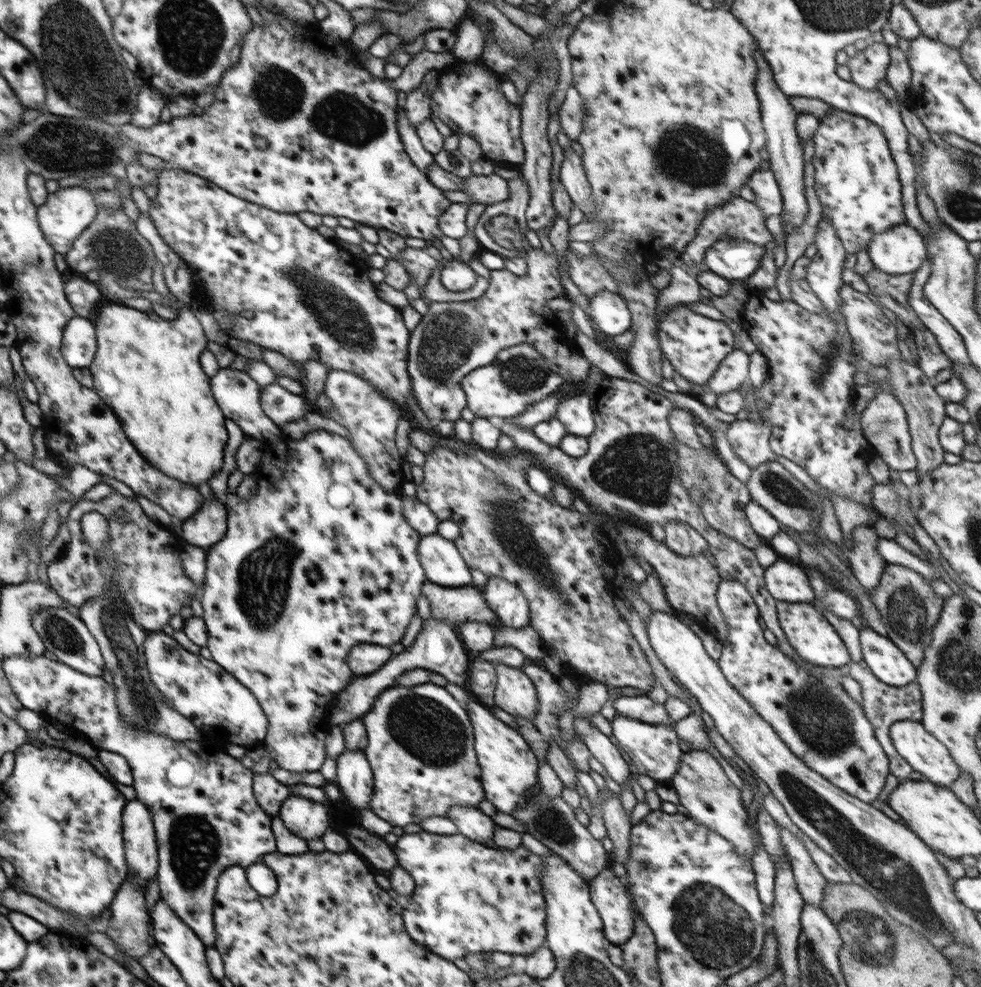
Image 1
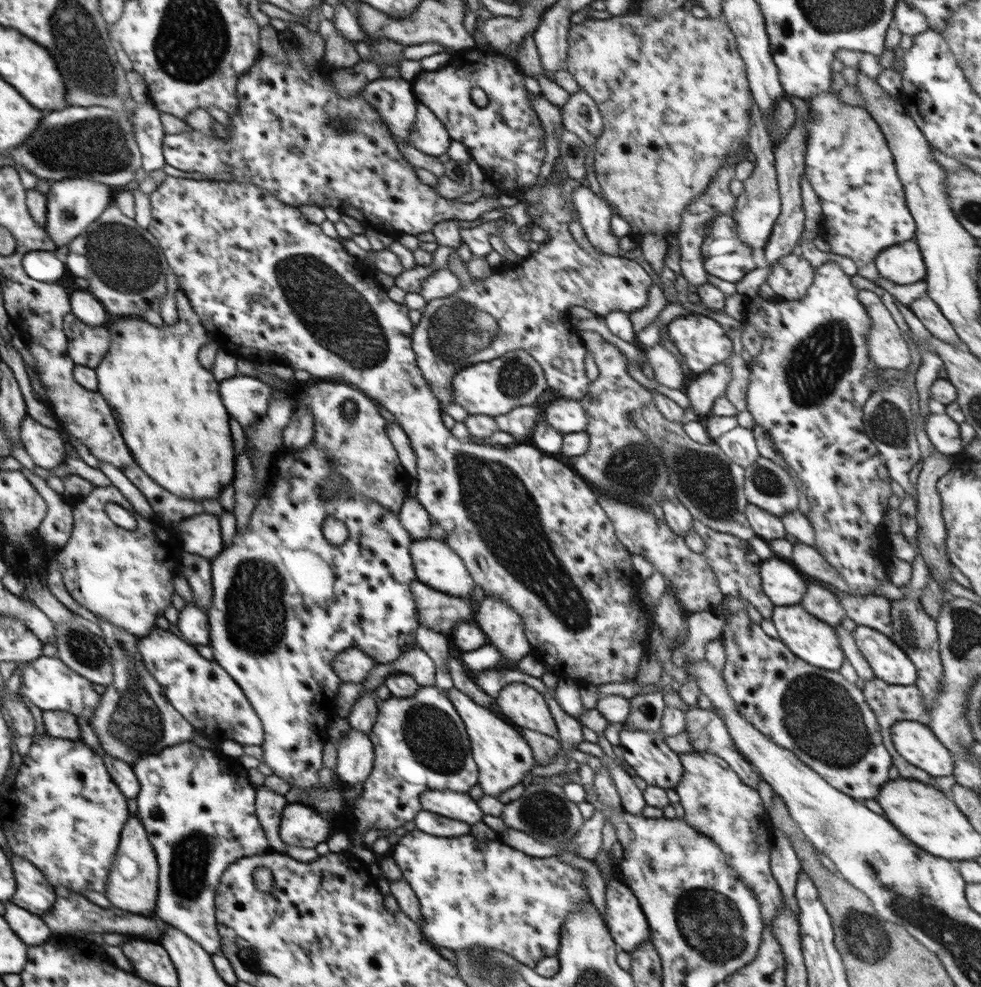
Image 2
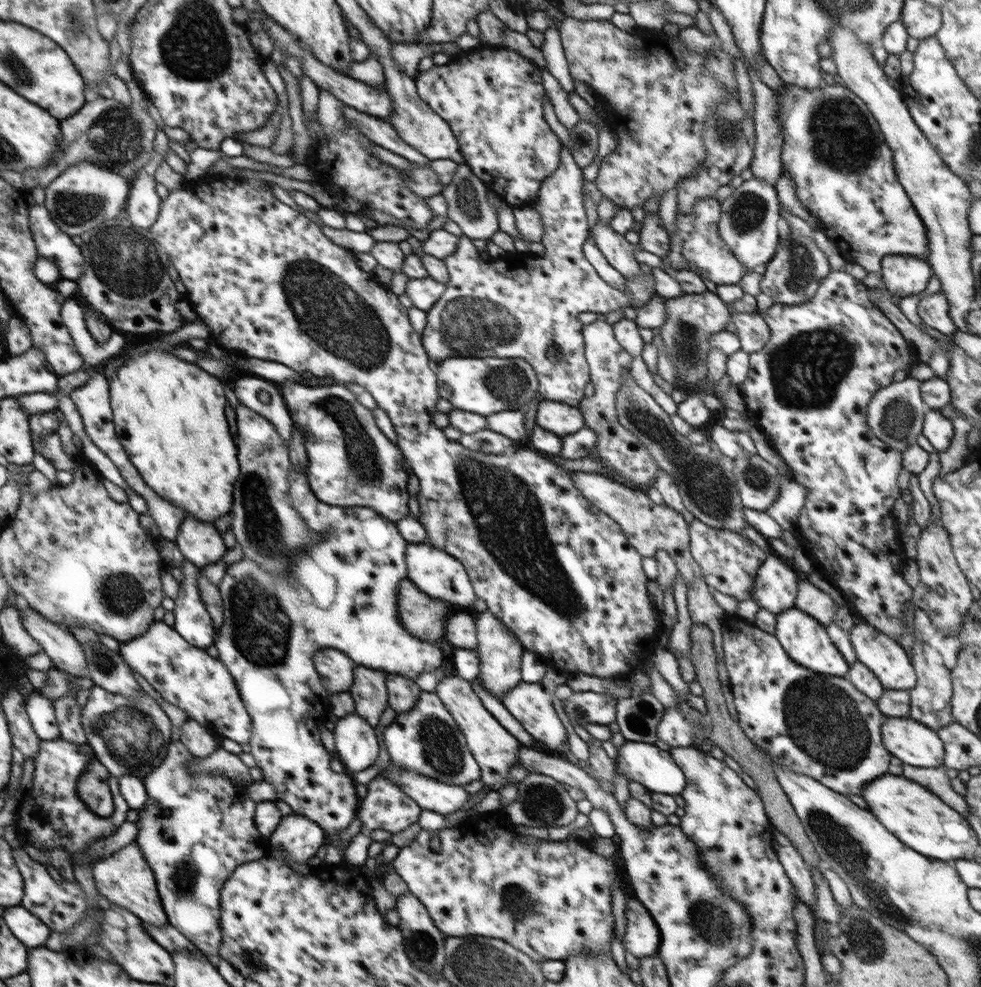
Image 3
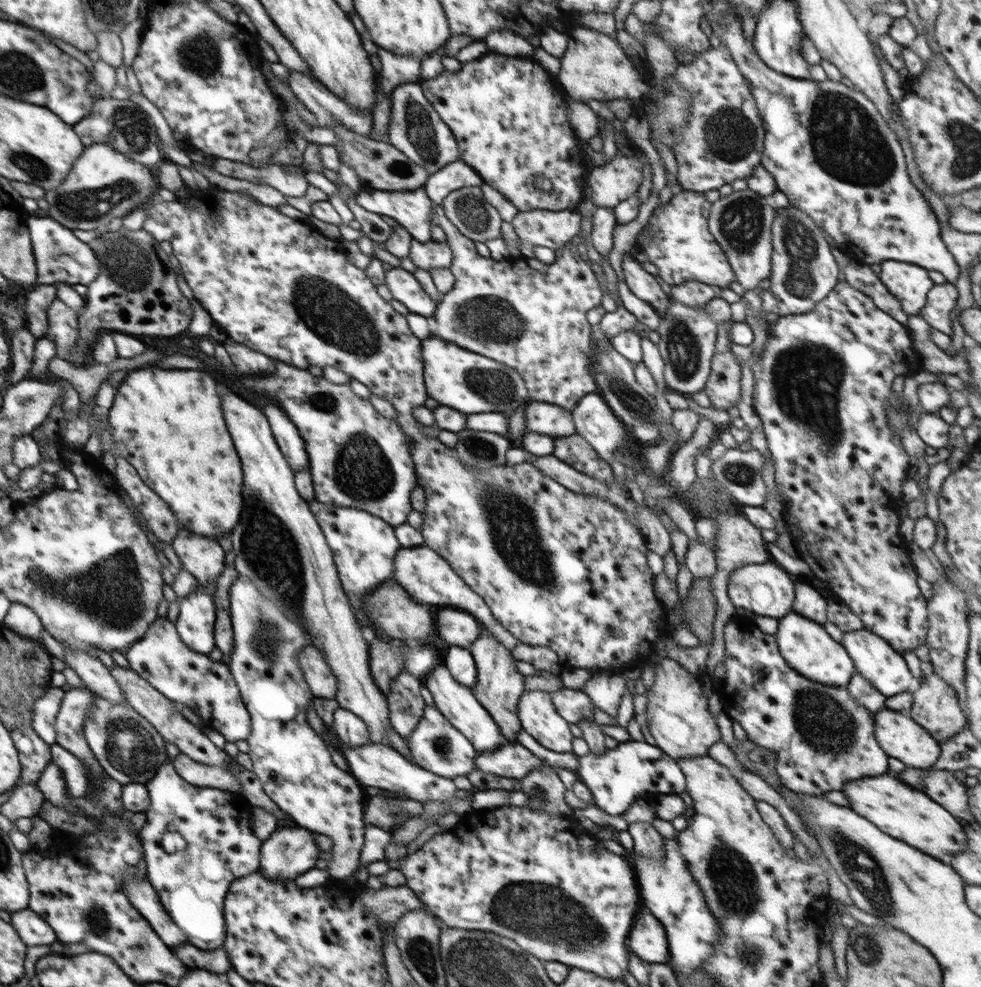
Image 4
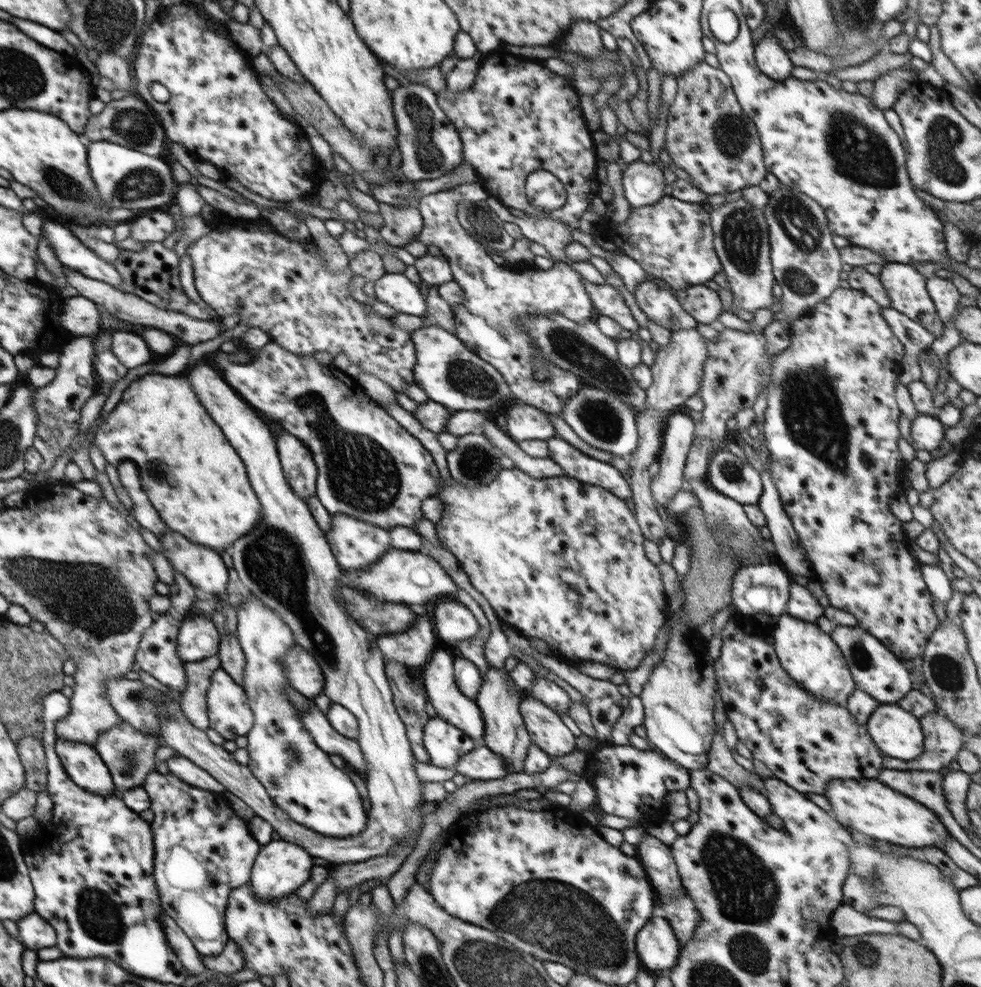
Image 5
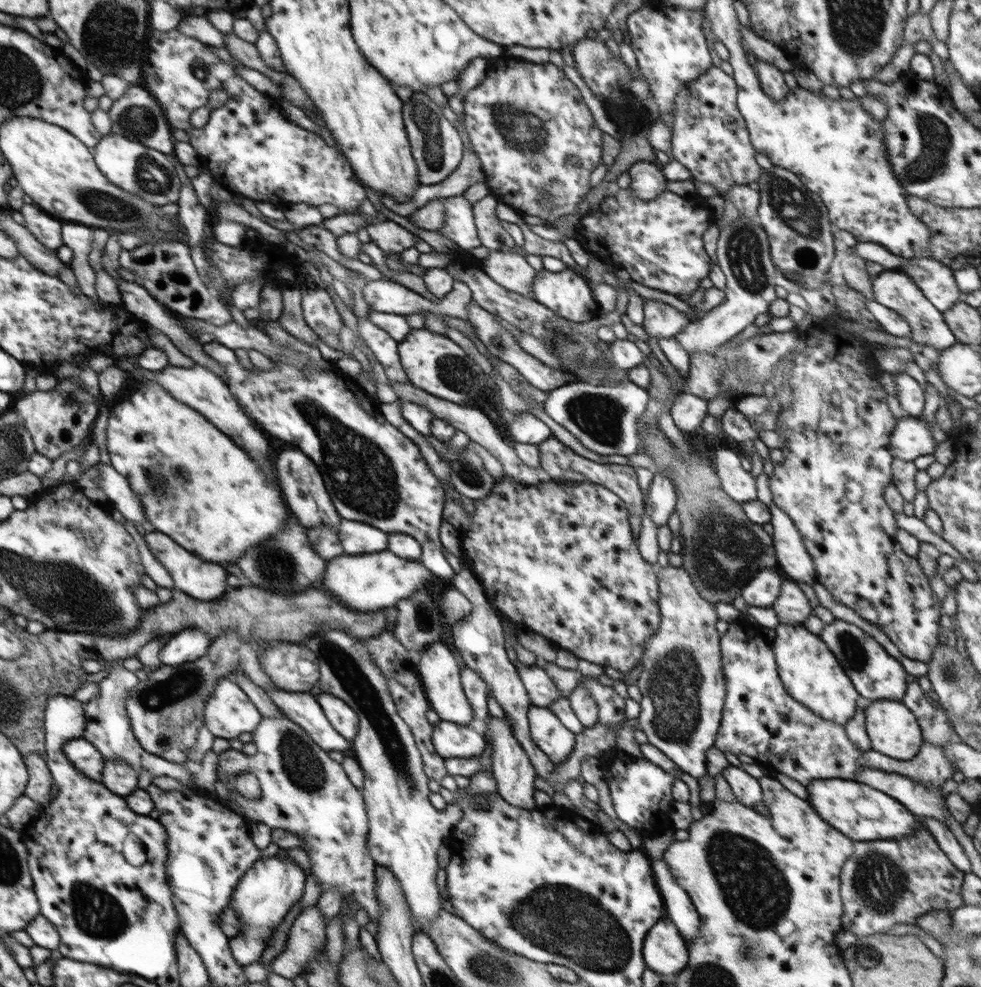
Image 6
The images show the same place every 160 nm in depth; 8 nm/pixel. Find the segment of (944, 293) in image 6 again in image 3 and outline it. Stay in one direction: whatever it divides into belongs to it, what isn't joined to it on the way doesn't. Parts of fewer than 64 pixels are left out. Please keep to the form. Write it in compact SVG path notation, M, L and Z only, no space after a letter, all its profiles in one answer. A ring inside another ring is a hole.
M942 291L929 294L920 300L918 314L930 328L946 336L954 336L957 328L949 315L950 303Z

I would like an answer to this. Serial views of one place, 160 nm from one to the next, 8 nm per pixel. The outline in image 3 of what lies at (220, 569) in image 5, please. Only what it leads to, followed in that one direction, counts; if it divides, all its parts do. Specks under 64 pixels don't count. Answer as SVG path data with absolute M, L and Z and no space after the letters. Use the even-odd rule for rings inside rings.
M188 516L180 525L178 536L175 543L188 562L195 564L200 569L204 569L208 564L216 564L220 558L223 558L227 551L222 535L218 532L213 523L204 522Z

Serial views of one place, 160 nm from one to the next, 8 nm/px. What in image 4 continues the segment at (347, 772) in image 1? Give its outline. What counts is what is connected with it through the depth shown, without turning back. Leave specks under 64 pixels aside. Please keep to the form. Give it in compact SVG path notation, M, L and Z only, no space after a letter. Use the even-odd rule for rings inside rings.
M338 708L334 712L331 728L332 734L340 739L340 744L344 744L346 748L360 748L372 744L370 730L367 729L366 723L348 710Z

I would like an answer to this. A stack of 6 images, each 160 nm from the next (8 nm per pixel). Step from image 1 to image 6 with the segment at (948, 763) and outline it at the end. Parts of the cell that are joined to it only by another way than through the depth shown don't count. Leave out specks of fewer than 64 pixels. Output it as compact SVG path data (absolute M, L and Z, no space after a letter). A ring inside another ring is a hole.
M874 700L864 702L864 719L866 732L871 741L871 749L889 758L906 761L917 756L924 739L916 716L896 700Z

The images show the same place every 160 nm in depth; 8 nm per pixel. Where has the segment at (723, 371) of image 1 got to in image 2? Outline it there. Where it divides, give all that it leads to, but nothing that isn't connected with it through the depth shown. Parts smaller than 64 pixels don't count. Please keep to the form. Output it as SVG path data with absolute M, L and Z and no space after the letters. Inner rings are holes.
M718 363L699 374L690 384L686 384L689 406L697 416L708 414L714 401L725 395L726 387L731 380L730 372L731 369L724 363Z

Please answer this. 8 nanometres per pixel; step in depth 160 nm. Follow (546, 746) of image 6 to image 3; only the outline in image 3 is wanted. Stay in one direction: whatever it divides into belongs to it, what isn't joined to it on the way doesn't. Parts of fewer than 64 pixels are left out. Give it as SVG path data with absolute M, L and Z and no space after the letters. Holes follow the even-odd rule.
M551 666L546 668L546 674L540 683L520 682L520 685L506 693L506 697L502 698L501 703L522 724L526 729L526 733L529 733L536 741L546 745L551 753L564 755L564 758L570 763L579 766L578 758L570 750L564 751L564 748L562 748L567 740L566 728L560 721L552 703L555 700L554 695L558 686L565 684L567 679L562 678L562 675L558 674L558 671L552 669Z

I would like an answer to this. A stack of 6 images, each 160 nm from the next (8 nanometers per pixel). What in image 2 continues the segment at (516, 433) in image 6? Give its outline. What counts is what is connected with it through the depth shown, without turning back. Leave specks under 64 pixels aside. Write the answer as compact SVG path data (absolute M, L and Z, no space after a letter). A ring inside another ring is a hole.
M561 398L542 410L542 418L563 435L588 431L588 417L579 399Z

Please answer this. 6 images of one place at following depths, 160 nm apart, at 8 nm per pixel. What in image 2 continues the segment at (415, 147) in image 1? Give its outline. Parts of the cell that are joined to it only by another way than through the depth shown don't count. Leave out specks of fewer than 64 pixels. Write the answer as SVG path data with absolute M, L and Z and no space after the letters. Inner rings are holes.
M379 78L368 82L360 91L366 102L379 112L380 118L387 124L392 136L398 137L402 142L410 143L410 129L417 109L413 83L402 78Z

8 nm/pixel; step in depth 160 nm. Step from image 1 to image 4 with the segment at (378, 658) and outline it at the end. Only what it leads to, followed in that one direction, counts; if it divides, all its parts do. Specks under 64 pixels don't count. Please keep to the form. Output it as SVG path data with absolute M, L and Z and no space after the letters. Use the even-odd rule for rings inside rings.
M308 644L297 652L297 663L302 669L304 681L310 687L314 697L336 698L338 681L336 681L336 676L332 675L330 667L327 666L321 650Z

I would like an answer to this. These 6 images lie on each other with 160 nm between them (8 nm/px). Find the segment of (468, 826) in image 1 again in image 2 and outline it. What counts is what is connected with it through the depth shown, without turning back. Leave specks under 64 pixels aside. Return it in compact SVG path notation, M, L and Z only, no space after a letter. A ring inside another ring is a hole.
M430 789L421 794L422 809L470 826L483 821L485 814L468 793Z

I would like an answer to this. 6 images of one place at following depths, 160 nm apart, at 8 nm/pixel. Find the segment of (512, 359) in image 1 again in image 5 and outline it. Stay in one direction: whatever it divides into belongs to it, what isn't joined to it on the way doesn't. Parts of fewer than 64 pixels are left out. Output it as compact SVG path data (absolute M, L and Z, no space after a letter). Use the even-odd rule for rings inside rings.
M428 324L412 333L412 343L417 356L413 368L414 380L430 400L452 412L485 410L490 414L518 402L502 374L474 354L456 335Z

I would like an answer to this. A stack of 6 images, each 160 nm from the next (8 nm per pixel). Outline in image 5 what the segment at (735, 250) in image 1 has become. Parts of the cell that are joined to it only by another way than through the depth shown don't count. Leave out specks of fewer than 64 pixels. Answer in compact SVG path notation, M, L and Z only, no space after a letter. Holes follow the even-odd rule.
M664 196L658 203L630 210L630 216L620 224L603 225L595 231L609 242L610 247L624 252L634 259L648 275L662 279L674 290L704 285L722 272L722 264L714 251L714 234L709 213L702 204L682 202L672 196Z

